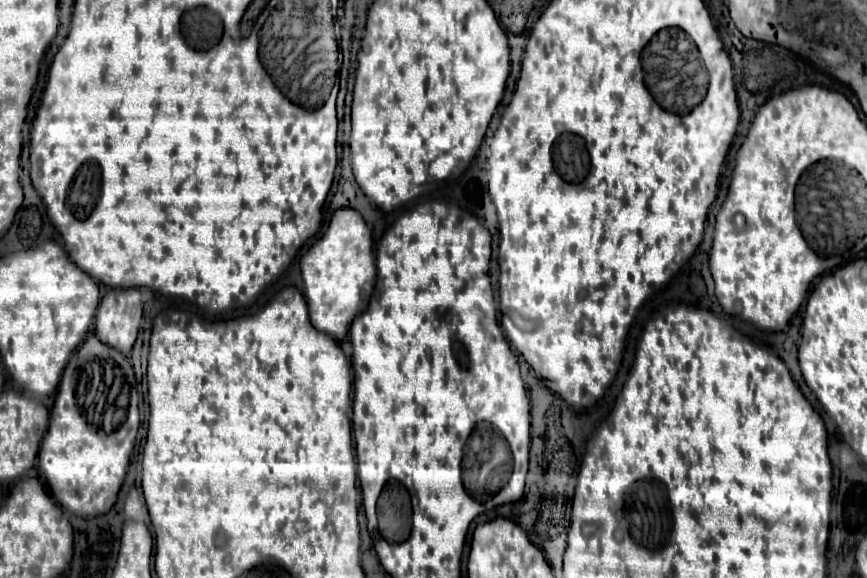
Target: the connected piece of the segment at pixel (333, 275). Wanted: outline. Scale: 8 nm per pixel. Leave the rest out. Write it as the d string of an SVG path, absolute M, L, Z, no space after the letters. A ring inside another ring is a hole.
M339 208L333 214L327 232L301 258L301 276L311 326L341 342L349 332L353 318L367 310L377 278L371 230L357 210Z

